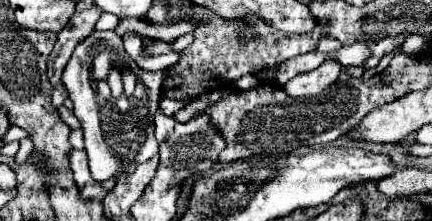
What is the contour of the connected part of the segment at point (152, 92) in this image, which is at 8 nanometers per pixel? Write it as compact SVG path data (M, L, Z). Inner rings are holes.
M86 40L76 46L64 74L62 82L68 90L70 100L74 102L74 114L82 122L84 130L84 144L90 160L90 174L96 182L104 182L122 174L132 174L138 164L146 162L150 156L158 152L158 144L154 138L154 108L158 108L160 102L160 88L164 84L166 70L158 72L142 72L138 74L140 82L146 86L146 90L136 90L136 96L132 98L102 98L98 92L98 84L92 78L92 60L100 50L112 50L118 48L114 42L100 42L100 40ZM116 116L116 118L114 118ZM132 116L132 122L128 122Z

